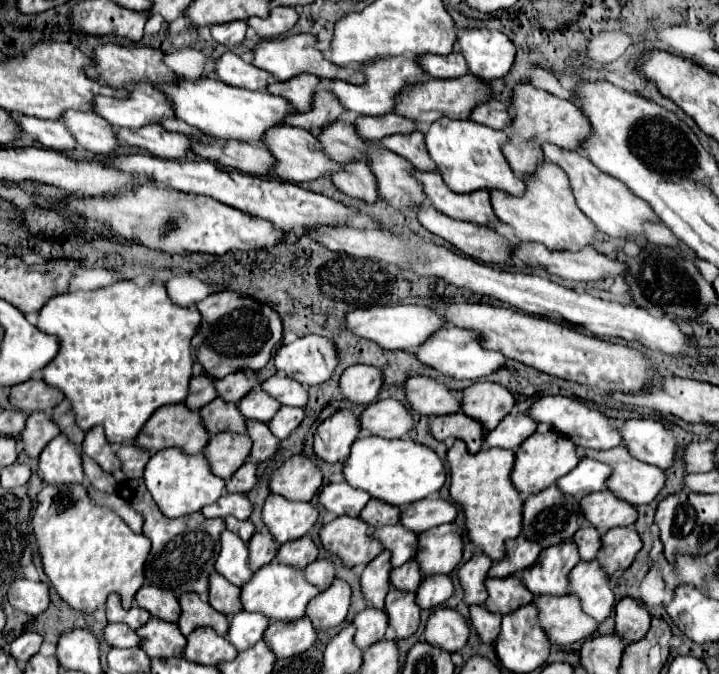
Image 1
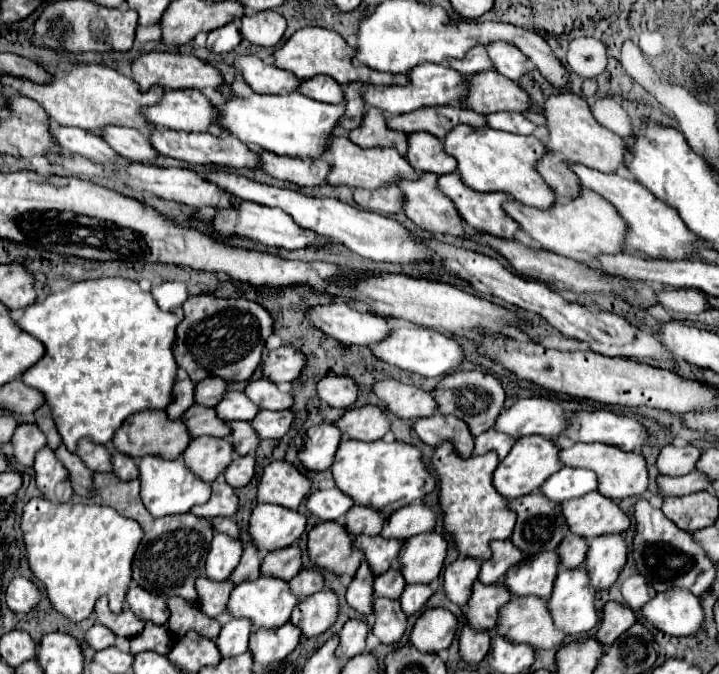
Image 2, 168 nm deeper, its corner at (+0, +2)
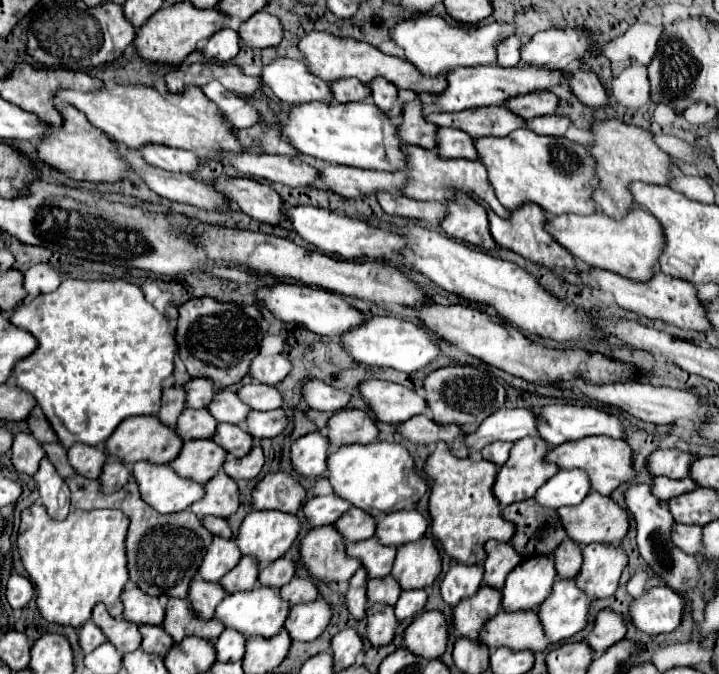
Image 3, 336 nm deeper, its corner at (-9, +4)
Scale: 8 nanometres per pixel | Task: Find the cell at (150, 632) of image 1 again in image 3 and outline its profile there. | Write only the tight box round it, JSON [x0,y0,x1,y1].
[140,626,174,656]

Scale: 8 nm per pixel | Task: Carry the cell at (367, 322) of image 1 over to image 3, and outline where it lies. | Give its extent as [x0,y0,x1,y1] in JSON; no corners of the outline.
[256,284,364,338]

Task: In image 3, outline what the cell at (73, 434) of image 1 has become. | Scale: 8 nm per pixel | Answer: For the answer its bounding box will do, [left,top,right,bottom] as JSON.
[28,406,58,442]

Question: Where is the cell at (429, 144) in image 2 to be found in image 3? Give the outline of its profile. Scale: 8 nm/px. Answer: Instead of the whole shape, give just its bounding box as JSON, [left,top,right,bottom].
[438,128,478,160]

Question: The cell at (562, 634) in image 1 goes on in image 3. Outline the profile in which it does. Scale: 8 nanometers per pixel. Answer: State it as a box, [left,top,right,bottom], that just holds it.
[478,610,548,650]

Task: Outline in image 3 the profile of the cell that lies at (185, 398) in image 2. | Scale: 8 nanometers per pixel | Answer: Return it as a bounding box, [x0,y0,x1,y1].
[158,386,186,428]

